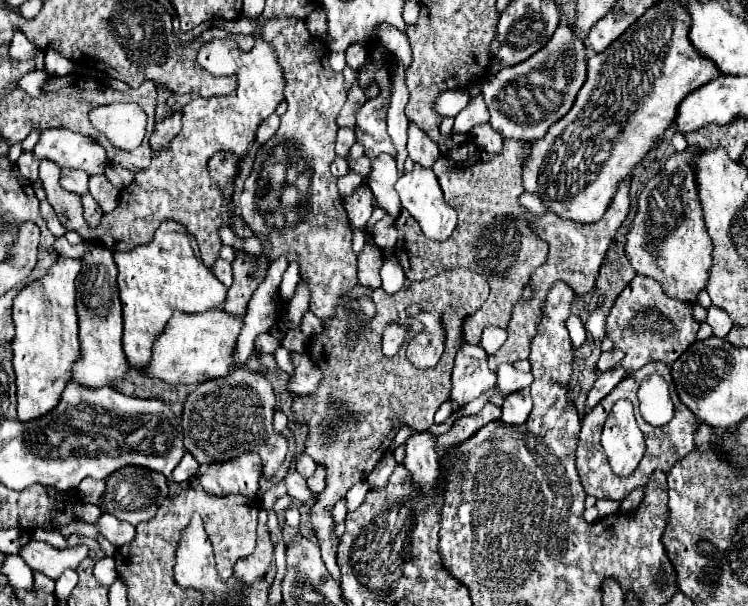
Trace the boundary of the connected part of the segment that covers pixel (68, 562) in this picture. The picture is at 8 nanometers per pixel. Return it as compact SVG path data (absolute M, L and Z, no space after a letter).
M32 541L22 549L22 559L32 571L40 571L50 579L58 579L64 569L76 569L78 563L88 557L86 545L76 545L68 549L54 549L48 543Z

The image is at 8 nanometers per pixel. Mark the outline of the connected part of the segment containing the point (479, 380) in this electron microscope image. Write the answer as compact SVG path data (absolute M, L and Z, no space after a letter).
M462 343L452 371L452 401L456 401L458 407L464 407L496 385L496 373L488 369L486 359L488 355L482 347Z

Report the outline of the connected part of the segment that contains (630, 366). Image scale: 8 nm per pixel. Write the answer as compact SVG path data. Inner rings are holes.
M636 275L628 287L618 295L616 303L612 305L608 317L606 317L606 335L614 341L614 347L622 349L624 351L624 359L622 359L622 367L626 371L638 371L640 367L644 367L646 363L652 363L652 361L662 361L666 365L674 363L694 341L696 341L696 331L700 329L700 323L694 321L690 317L690 305L688 303L682 303L682 301L674 301L670 299L662 287L658 285L658 281L652 281L648 277L642 277L642 275ZM646 309L652 309L652 311L658 311L662 317L670 319L672 325L676 327L676 331L672 331L670 335L668 333L660 333L656 329L650 329L650 327L634 327L634 317Z

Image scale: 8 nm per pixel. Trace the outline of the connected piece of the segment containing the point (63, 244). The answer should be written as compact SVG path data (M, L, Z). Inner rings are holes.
M58 237L56 239L56 251L62 255L62 257L80 257L86 249L90 249L90 247L94 247L94 243L80 243L78 247L70 247L70 243L66 241L66 237Z

